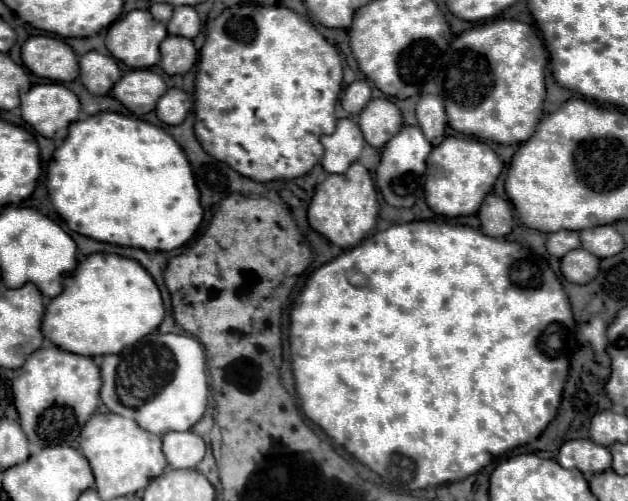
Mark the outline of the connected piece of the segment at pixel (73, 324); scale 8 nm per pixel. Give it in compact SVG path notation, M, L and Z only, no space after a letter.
M95 252L89 254L83 262L79 262L71 274L63 276L63 292L49 302L41 322L41 332L57 348L93 358L111 352L122 352L134 345L135 340L141 340L143 336L151 334L161 324L164 316L161 292L153 278L149 276L149 272L137 260L107 252Z

